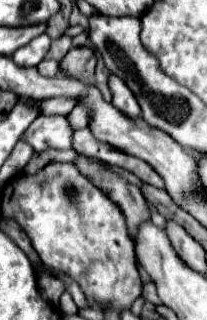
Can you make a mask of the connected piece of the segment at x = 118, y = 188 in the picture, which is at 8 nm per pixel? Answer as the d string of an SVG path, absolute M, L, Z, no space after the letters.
M84 155L76 159L76 165L104 193L108 193L112 197L112 201L116 201L120 205L120 209L126 215L128 233L136 241L136 235L138 235L140 225L146 223L146 221L150 221L150 209L148 209L148 203L142 197L140 189L136 185L132 185L132 183L126 183L122 177L114 175L112 171L104 169L102 165L88 161L88 157L84 157Z

